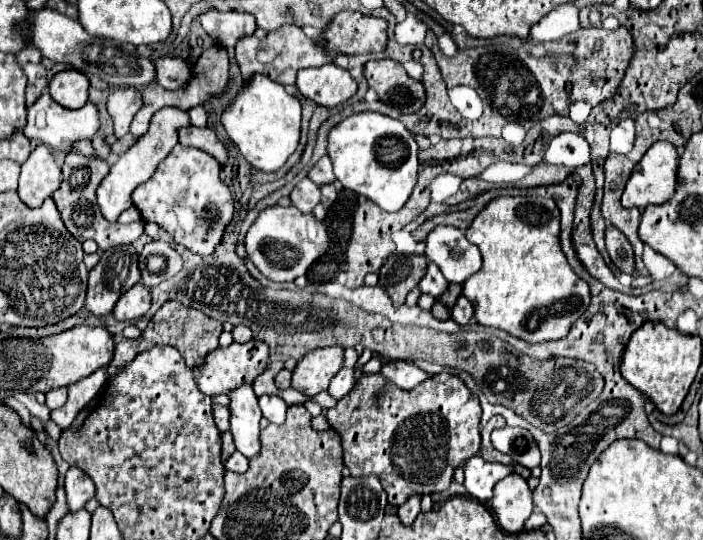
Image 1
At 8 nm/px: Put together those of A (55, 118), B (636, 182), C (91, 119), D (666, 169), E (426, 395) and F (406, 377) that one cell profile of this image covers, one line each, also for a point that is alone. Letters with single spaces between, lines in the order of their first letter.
A C
B D
E
F

